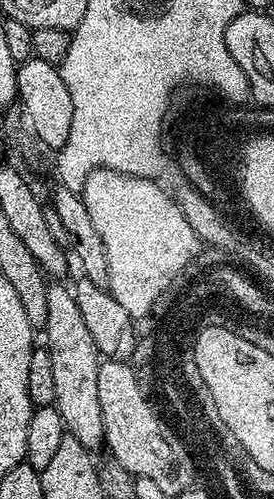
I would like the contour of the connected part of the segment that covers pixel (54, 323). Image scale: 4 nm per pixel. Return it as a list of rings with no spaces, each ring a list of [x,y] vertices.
[[[59,280],[52,281],[45,292],[49,303],[49,316],[45,327],[45,333],[47,333],[45,348],[53,360],[53,377],[57,387],[54,406],[61,412],[61,420],[66,433],[72,438],[81,440],[81,444],[85,444],[87,450],[95,452],[98,451],[98,446],[102,447],[105,442],[103,421],[101,420],[101,400],[97,400],[97,372],[99,371],[101,355],[97,344],[93,344],[93,335],[90,334],[89,328],[85,325],[85,319],[82,318],[81,312],[77,309],[77,300],[72,287],[63,285],[67,284]]]

